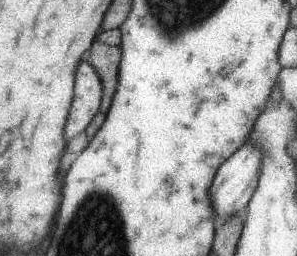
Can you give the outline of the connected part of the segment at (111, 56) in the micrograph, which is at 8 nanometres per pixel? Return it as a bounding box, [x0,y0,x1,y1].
[87,42,121,114]

